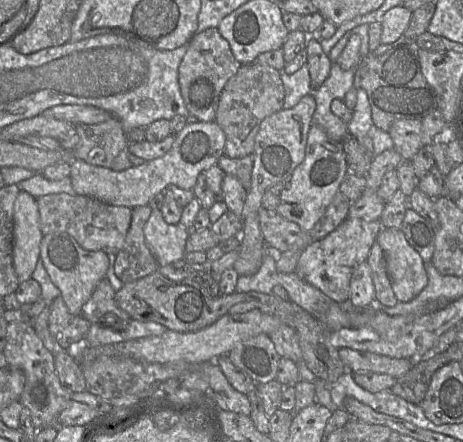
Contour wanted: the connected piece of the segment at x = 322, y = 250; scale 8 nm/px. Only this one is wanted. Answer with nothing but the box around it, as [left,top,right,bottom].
[295,218,382,303]

